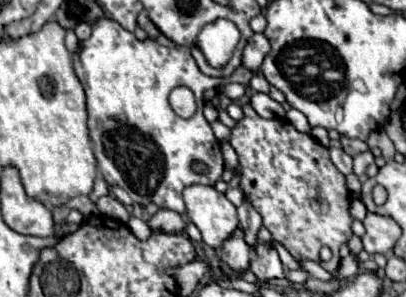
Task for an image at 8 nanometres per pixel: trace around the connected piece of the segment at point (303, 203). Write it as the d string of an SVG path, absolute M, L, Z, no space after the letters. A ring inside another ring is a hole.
M249 104L243 106L245 118L237 122L231 130L231 146L235 148L241 164L241 188L245 196L251 200L253 208L261 214L263 226L273 234L273 240L281 242L297 260L301 256L319 262L325 270L333 272L339 268L339 248L341 244L349 242L353 236L349 216L349 190L345 186L345 176L333 166L329 158L329 150L321 146L311 134L303 134L293 128L289 120L265 120L261 118ZM327 246L333 252L329 262L319 260L321 248Z

